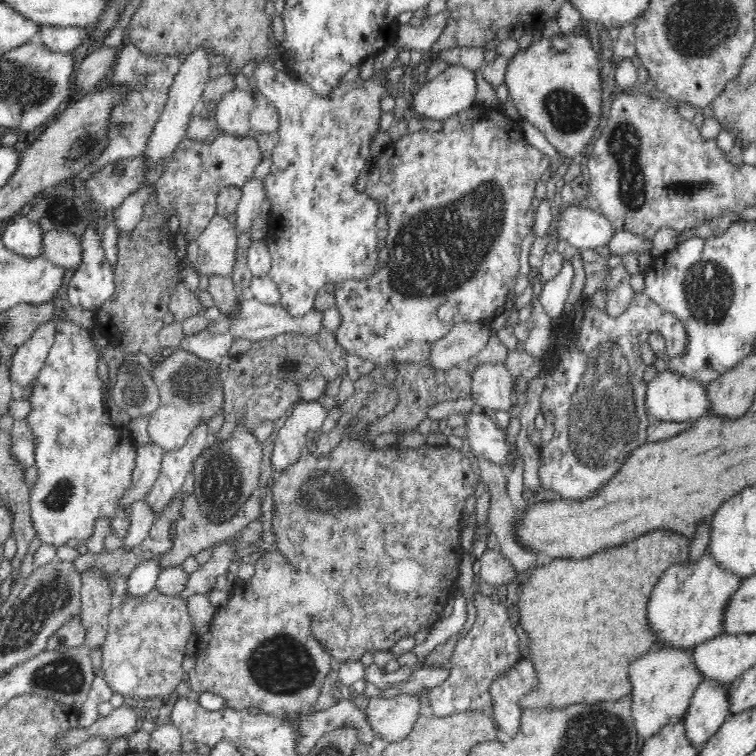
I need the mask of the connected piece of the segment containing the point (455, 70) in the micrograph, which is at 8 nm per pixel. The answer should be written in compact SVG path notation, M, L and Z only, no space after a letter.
M450 65L445 72L438 74L434 80L424 82L424 86L410 99L410 107L407 110L409 118L430 119L436 122L444 121L456 112L471 108L477 103L477 85L475 74L461 65Z

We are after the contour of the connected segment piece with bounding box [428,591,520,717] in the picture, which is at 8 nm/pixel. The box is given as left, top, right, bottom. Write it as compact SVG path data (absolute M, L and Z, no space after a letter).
M477 591L474 596L476 618L467 634L458 639L449 664L452 665L450 676L440 687L434 687L429 696L433 714L438 717L448 716L468 710L484 710L489 713L491 694L489 685L502 674L506 674L520 658L518 635L508 620L507 610L495 597L481 596Z

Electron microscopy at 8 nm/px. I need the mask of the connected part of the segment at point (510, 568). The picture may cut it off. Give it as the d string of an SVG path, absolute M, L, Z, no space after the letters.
M497 548L493 550L486 549L476 565L477 580L488 582L494 587L514 582L520 571Z

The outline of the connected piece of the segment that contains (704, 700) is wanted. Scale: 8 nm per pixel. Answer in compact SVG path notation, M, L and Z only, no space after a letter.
M703 681L690 699L683 718L686 738L696 749L701 749L730 716L728 684Z

